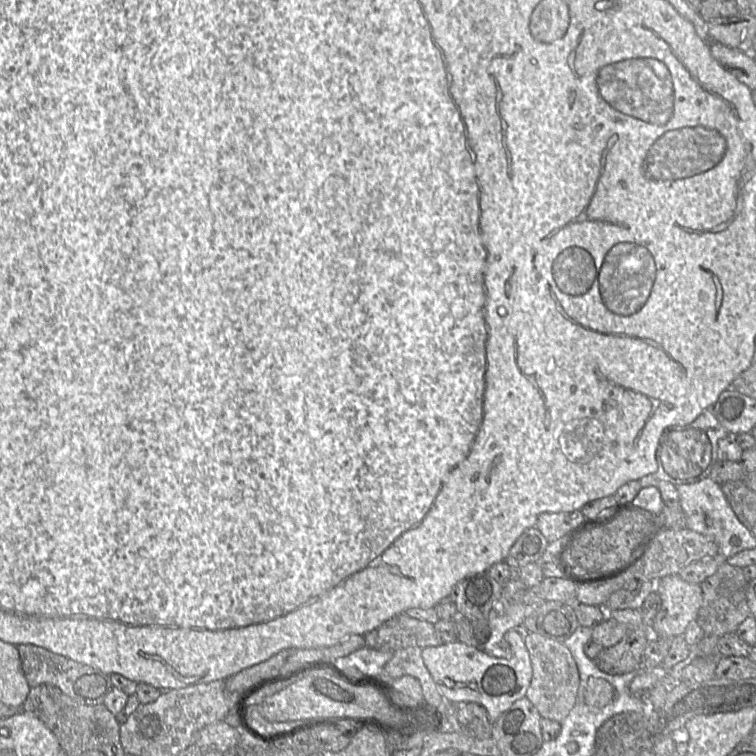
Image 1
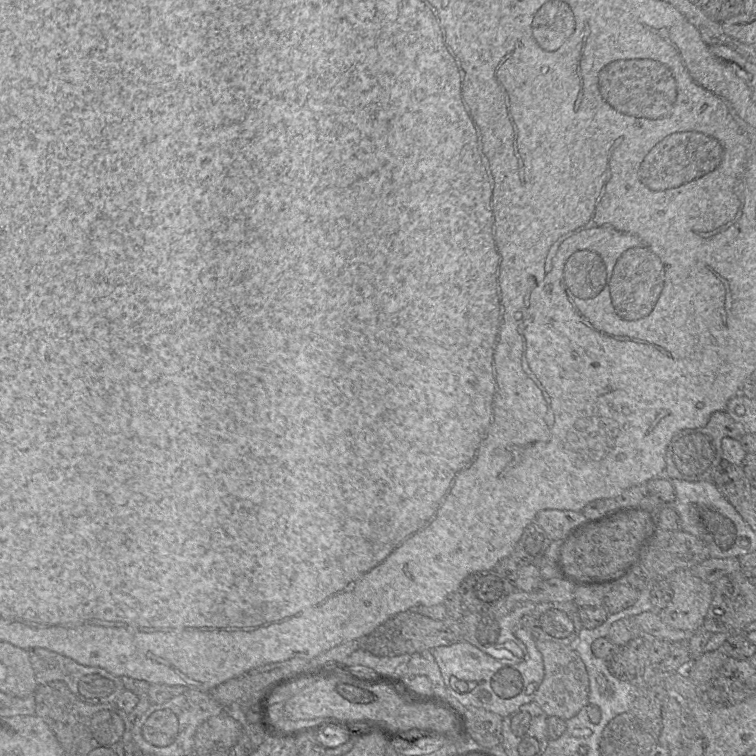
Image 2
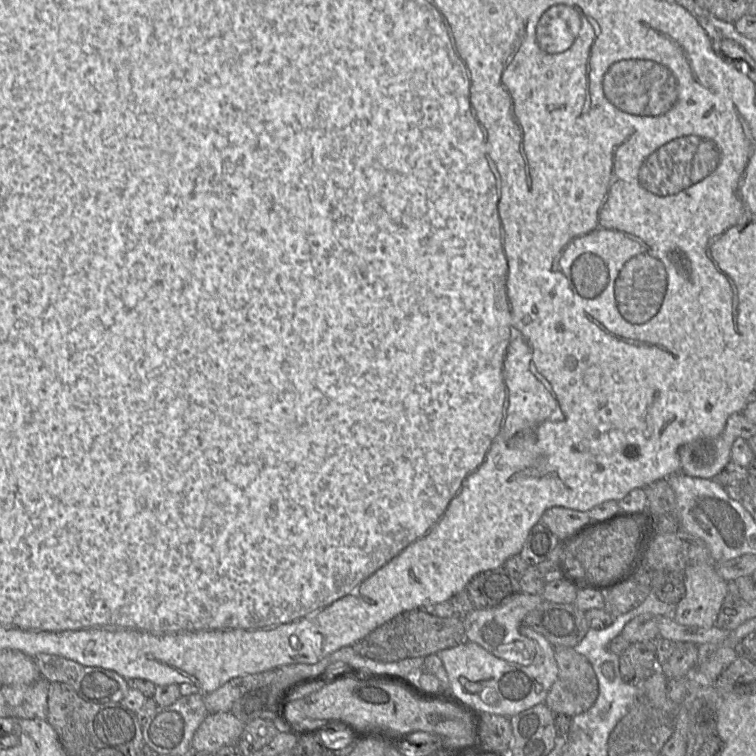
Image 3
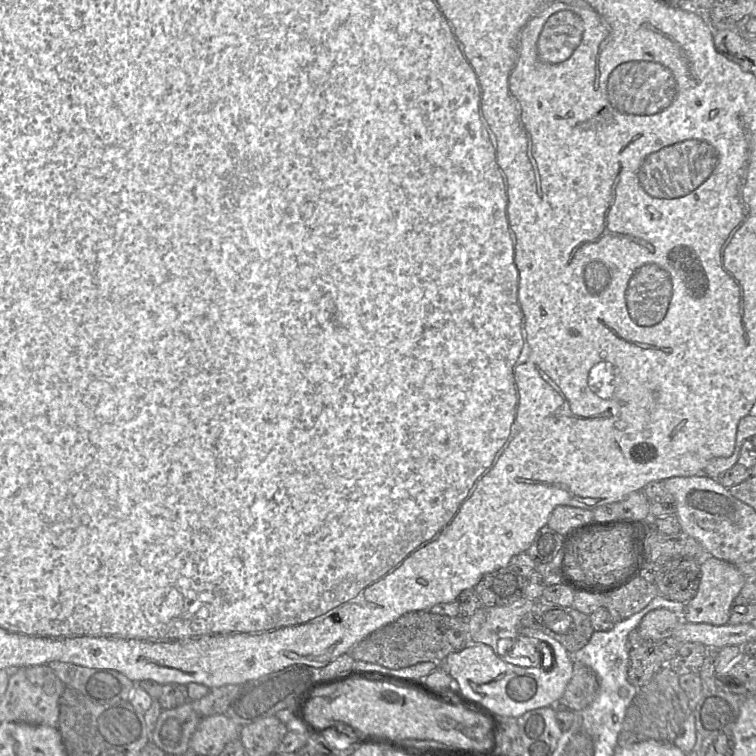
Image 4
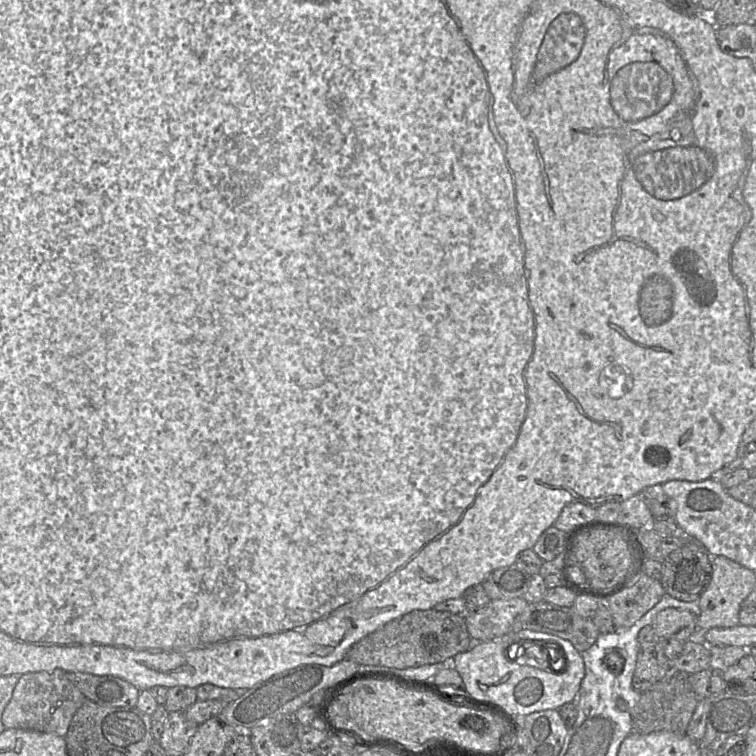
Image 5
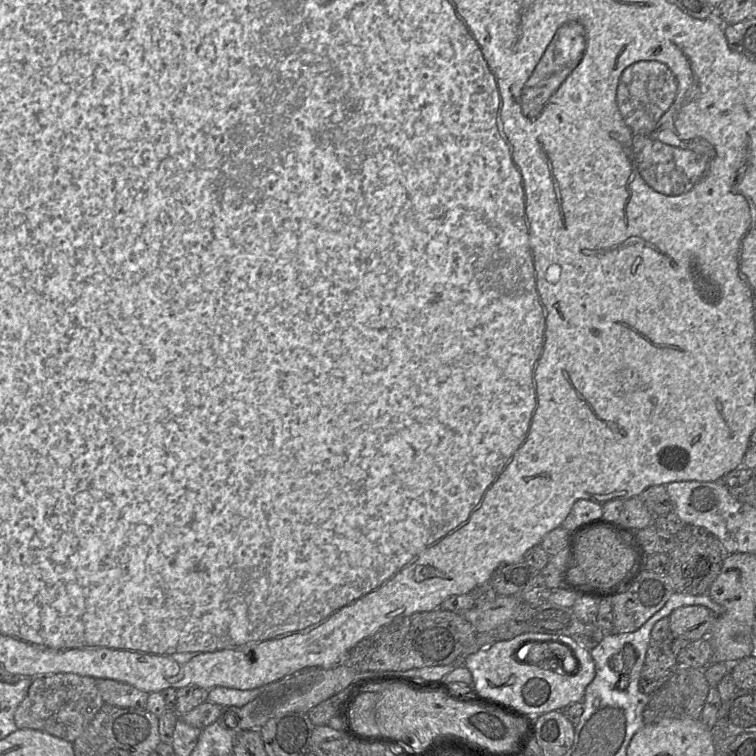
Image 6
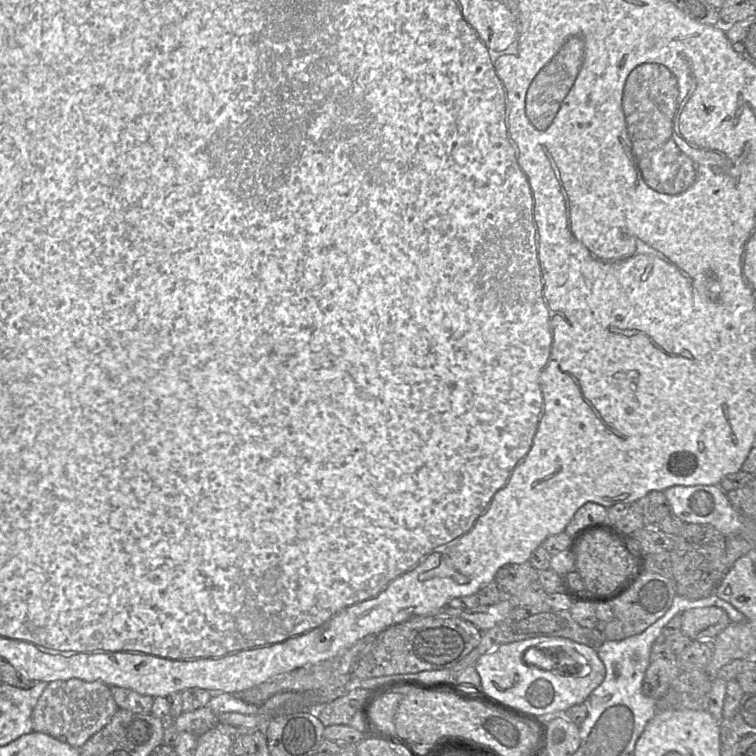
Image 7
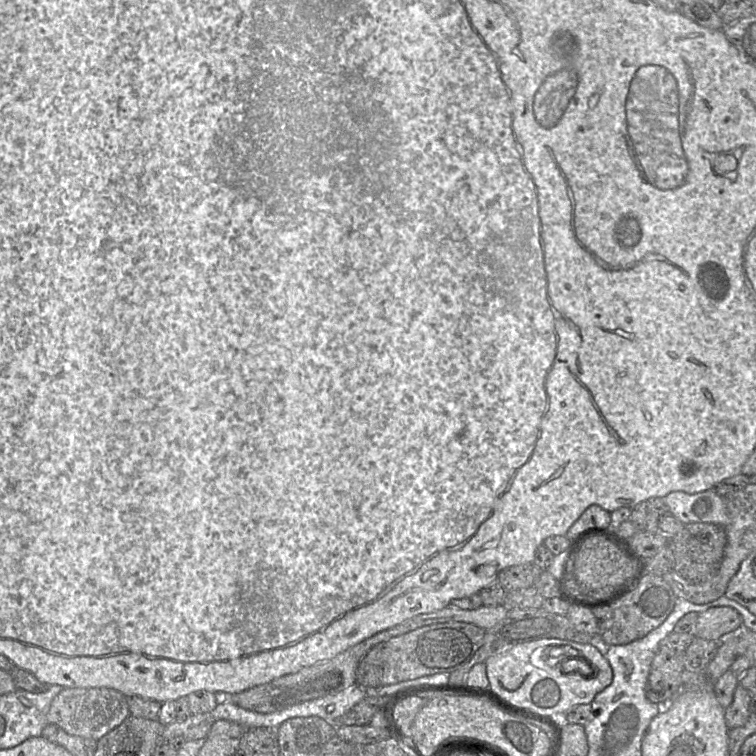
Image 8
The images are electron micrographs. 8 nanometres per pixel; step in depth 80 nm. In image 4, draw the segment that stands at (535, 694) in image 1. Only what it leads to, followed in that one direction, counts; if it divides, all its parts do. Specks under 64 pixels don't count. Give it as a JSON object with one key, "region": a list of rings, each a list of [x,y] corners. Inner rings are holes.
{"region":[[[574,661],[572,677],[571,677],[569,683],[567,684],[563,695],[558,700],[556,705],[547,706],[547,707],[555,707],[555,710],[556,710],[556,708],[567,708],[573,712],[580,711],[580,710],[583,710],[586,707],[588,707],[595,700],[598,693],[599,693],[599,682],[598,682],[598,679],[597,679],[595,673],[589,667],[584,665],[583,663],[581,663],[579,661]]]}

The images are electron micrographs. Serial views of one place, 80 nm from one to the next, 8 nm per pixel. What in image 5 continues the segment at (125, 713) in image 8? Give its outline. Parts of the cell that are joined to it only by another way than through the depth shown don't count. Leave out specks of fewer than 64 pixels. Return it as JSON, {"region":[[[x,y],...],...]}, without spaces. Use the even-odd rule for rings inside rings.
{"region":[[[60,669],[22,674],[12,697],[2,713],[2,723],[9,729],[27,729],[55,733],[64,737],[69,724],[86,698]]]}

